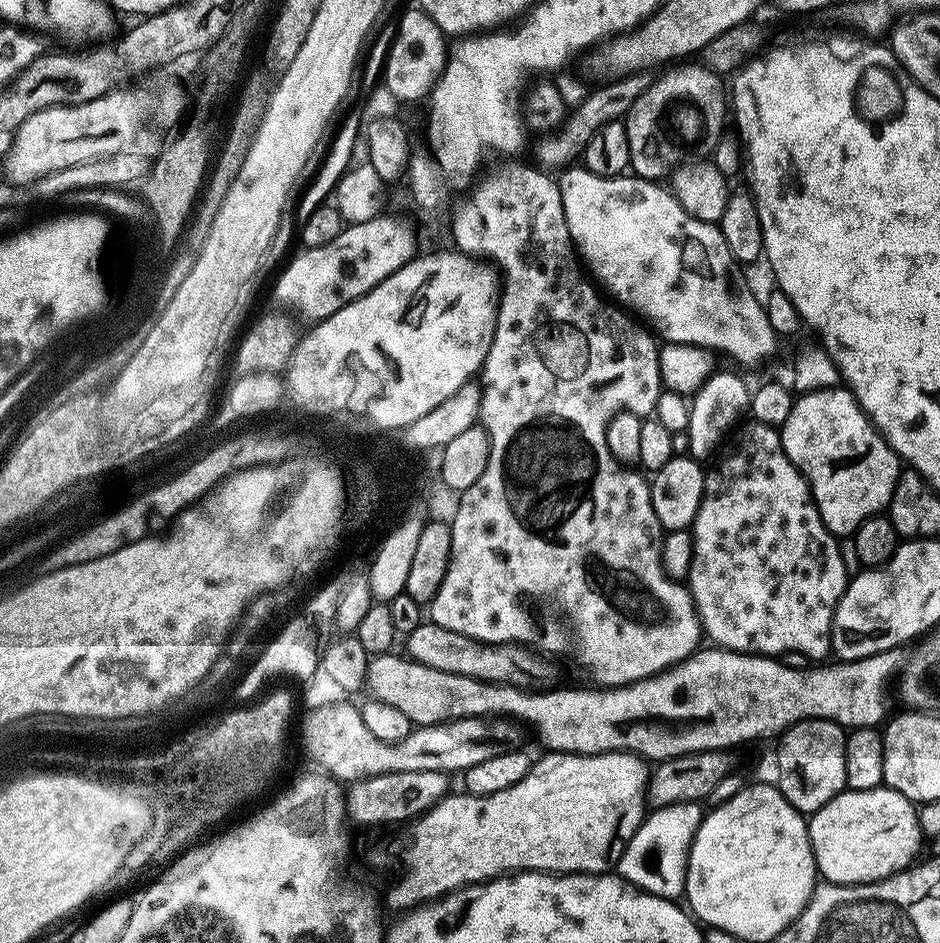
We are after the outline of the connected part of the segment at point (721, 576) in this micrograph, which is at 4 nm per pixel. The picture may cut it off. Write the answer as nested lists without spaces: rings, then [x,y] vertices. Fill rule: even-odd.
[[[747,422],[739,425],[740,433],[732,440],[732,445],[724,452],[724,460],[716,464],[713,472],[709,471],[704,478],[704,496],[696,510],[696,517],[692,519],[690,531],[692,533],[692,561],[688,571],[686,587],[692,596],[696,607],[696,614],[700,618],[700,626],[705,637],[708,636],[713,645],[729,652],[743,652],[745,654],[759,654],[769,658],[783,657],[785,652],[801,652],[806,654],[809,661],[820,662],[829,655],[832,646],[832,616],[836,613],[836,603],[842,598],[848,587],[850,577],[843,566],[842,554],[839,552],[837,537],[832,535],[822,522],[820,512],[816,508],[816,501],[812,498],[812,490],[804,473],[800,471],[796,461],[791,460],[784,443],[780,441],[780,433],[773,425],[763,422]]]

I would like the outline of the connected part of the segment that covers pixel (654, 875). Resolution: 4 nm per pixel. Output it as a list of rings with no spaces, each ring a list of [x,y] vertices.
[[[696,802],[679,803],[649,811],[640,824],[639,830],[630,838],[623,854],[620,855],[619,875],[640,891],[649,892],[652,896],[660,896],[663,900],[675,901],[683,897],[684,883],[688,877],[688,852],[692,849],[692,840],[696,837],[702,819],[700,807],[701,805]]]

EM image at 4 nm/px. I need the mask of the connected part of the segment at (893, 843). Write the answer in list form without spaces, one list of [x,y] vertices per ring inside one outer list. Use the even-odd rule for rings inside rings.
[[[860,786],[857,792],[848,792],[849,790],[841,790],[838,795],[830,802],[826,802],[816,812],[811,813],[808,820],[808,833],[810,834],[810,842],[812,843],[812,853],[816,859],[816,871],[827,883],[830,884],[873,884],[876,880],[885,880],[888,876],[892,876],[896,872],[903,872],[917,859],[916,851],[920,848],[920,840],[922,841],[922,833],[920,831],[920,818],[918,808],[911,800],[893,788],[887,786],[879,786],[880,788],[864,788],[868,786]]]

